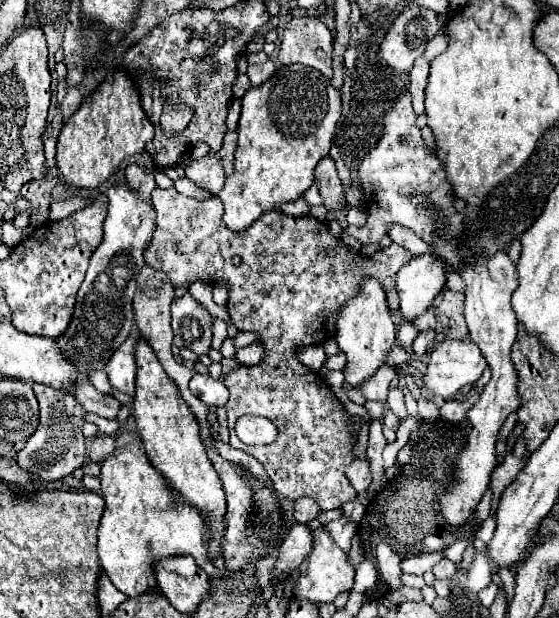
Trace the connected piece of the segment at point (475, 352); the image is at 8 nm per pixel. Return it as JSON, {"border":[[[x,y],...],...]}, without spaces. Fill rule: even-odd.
{"border":[[[443,340],[429,354],[427,372],[423,376],[423,386],[431,396],[441,396],[447,400],[455,396],[457,390],[461,390],[463,386],[471,386],[473,382],[477,382],[485,368],[487,368],[487,360],[479,352],[477,344],[463,342],[463,340]]]}

